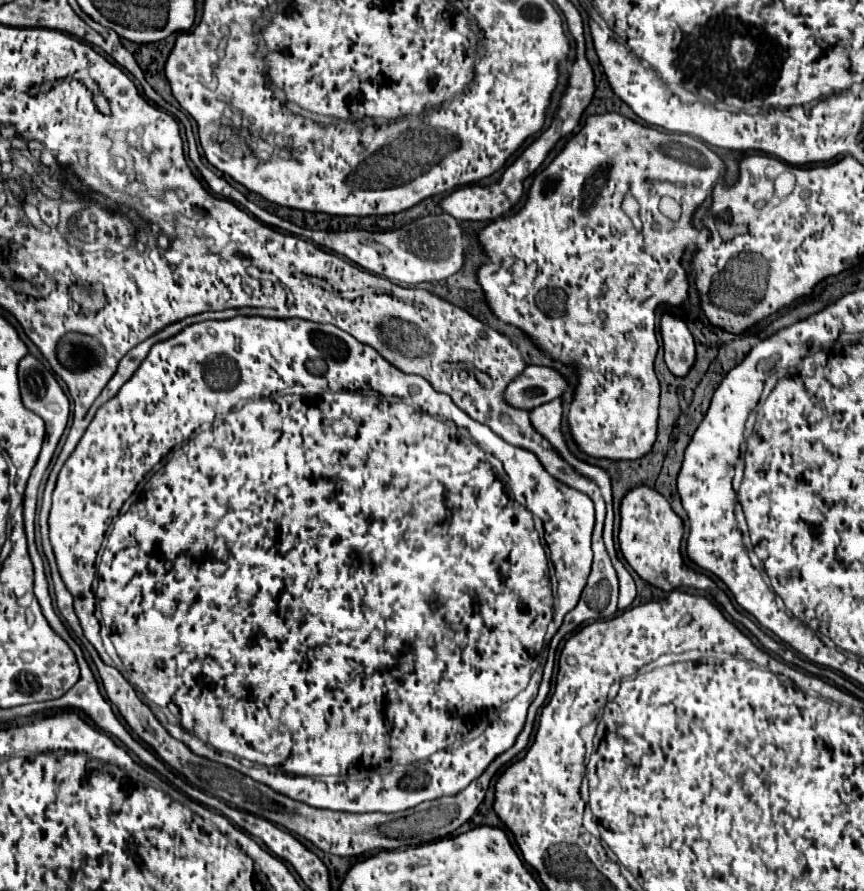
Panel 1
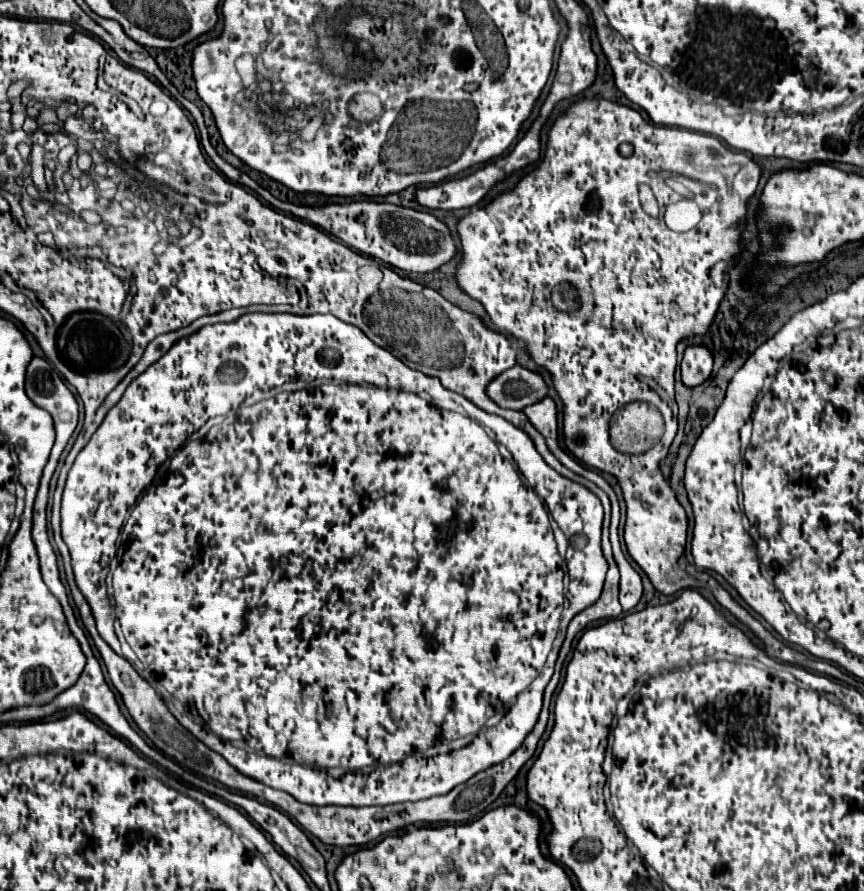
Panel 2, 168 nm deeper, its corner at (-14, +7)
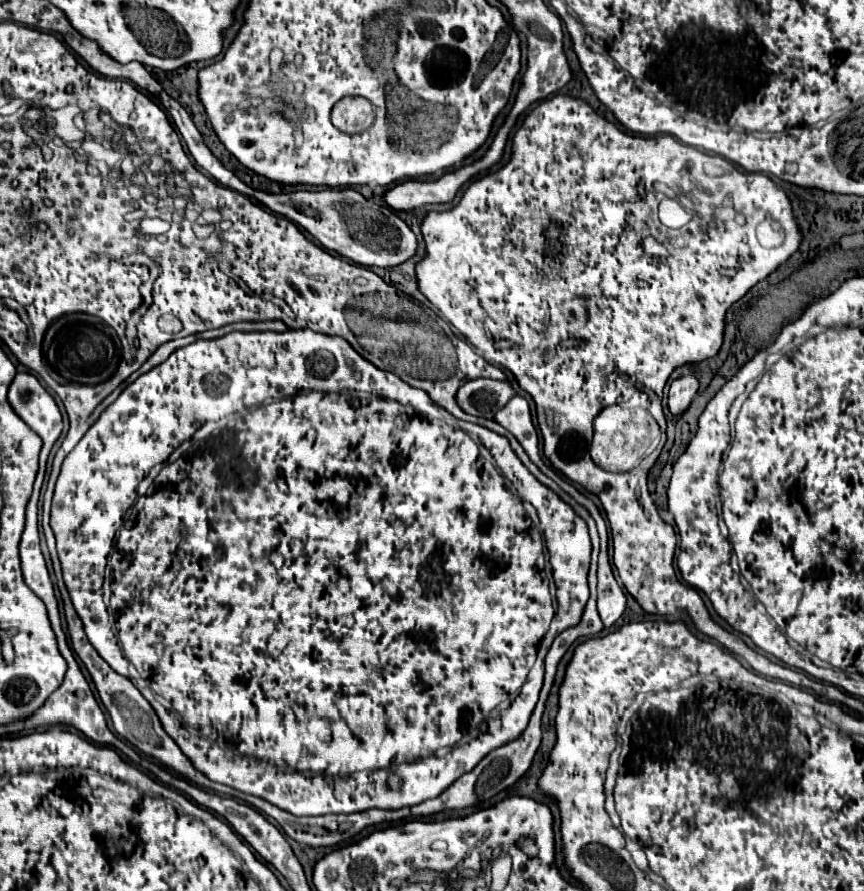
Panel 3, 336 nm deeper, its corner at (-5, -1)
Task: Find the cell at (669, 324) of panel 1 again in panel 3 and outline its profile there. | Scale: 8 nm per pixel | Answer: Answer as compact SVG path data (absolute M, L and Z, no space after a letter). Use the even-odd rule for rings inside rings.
M683 375L681 379L673 381L669 387L669 397L667 397L667 407L671 411L671 415L681 415L687 411L687 407L691 405L695 393L697 393L697 379L693 375Z

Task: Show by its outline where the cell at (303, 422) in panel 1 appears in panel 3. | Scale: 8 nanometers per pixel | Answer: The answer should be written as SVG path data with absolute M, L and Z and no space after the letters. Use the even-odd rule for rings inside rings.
M311 329L285 331L285 333L273 333L273 331L263 331L263 333L239 333L239 331L233 331L233 333L225 335L225 337L211 339L211 341L199 339L199 341L195 341L193 345L187 345L187 347L177 349L175 353L171 353L171 357L169 357L165 363L153 367L149 373L141 375L141 377L135 379L131 385L127 385L125 391L117 397L117 401L111 403L111 405L101 413L101 417L89 427L89 431L85 433L85 437L79 441L79 445L65 457L65 461L63 461L63 465L61 465L61 473L59 473L57 483L55 483L55 493L53 493L53 503L51 503L51 529L53 529L55 539L57 539L57 553L59 553L59 561L61 561L61 567L63 567L63 579L65 579L65 585L67 585L67 591L69 591L69 595L71 595L71 601L73 601L73 607L75 607L79 619L83 621L83 627L85 627L85 633L87 633L91 645L97 649L97 653L101 655L111 668L119 669L119 671L127 671L127 667L129 667L129 677L131 679L135 680L139 677L145 679L145 685L151 687L151 691L147 691L146 688L143 688L140 691L147 701L151 703L151 707L155 709L155 713L159 715L165 733L167 733L169 737L175 739L175 743L179 745L179 749L183 751L183 755L195 765L195 769L199 769L199 771L201 771L205 777L209 777L211 781L229 785L229 787L233 787L233 789L237 789L237 791L243 791L243 793L247 793L247 795L263 797L265 801L277 805L277 807L283 809L283 811L295 813L297 817L303 817L303 815L351 814L359 813L359 811L367 811L367 809L373 809L373 807L379 807L379 809L399 809L399 807L407 807L407 805L417 805L417 803L421 803L421 801L425 801L425 799L437 797L437 795L443 793L455 779L459 779L461 775L473 771L473 767L475 767L489 751L493 751L493 749L505 745L507 741L513 741L515 737L519 737L519 735L523 733L523 729L527 727L527 721L529 721L529 717L531 717L535 705L537 705L544 679L544 659L555 639L555 635L559 635L559 631L563 631L563 629L567 629L567 627L573 627L573 625L581 619L583 607L585 607L585 603L587 603L587 599L589 599L587 571L589 571L589 557L591 557L591 541L589 541L589 535L587 535L587 525L585 525L585 521L583 521L581 517L577 517L575 511L573 511L565 501L561 501L549 487L541 485L541 483L525 469L525 465L519 461L519 457L515 457L515 453L513 453L513 449L509 447L509 441L507 441L505 437L501 437L501 435L497 435L497 433L493 433L493 431L489 431L489 429L481 427L481 425L457 421L457 419L451 417L447 411L443 411L443 408L435 405L425 391L411 387L411 385L403 383L397 375L387 373L387 371L381 371L381 369L377 369L375 365L371 365L369 361L365 361L365 359L363 359L347 341L343 341L343 339L339 339L339 337L329 337L329 335L323 335L323 333L313 333ZM259 401L265 401L265 403L259 405ZM243 409L245 409L245 411L243 411ZM239 411L241 411L241 413L239 413ZM233 413L239 413L239 415L237 415L237 417L225 417L225 415L233 415ZM219 417L221 417L221 419L219 419ZM209 419L219 419L219 421L209 421ZM205 421L209 421L209 423L205 423ZM199 427L201 427L201 429L199 429ZM197 429L199 429L199 431L197 431ZM195 431L197 431L197 433L195 433ZM193 433L195 433L195 435L193 435ZM189 439L191 439L191 441L189 441ZM183 441L187 441L187 443L183 443ZM175 449L177 449L177 451L175 451ZM173 451L177 453L177 457L171 457L171 459L169 459L169 455L171 455ZM167 459L169 459L169 461L167 461ZM165 461L167 461L167 465L165 465ZM162 469L163 471L161 471ZM147 471L150 472L145 477ZM143 477L145 478L143 479ZM156 477L157 479L155 479ZM154 479L155 483L153 483ZM507 480L509 485L507 485ZM152 483L153 485L151 485ZM137 485L139 485L138 489ZM411 485L413 485L413 487L411 487ZM148 488L149 491L147 491ZM146 493L147 495L145 495ZM143 495L145 495L145 497L141 497ZM135 497L139 497L139 501L137 501L137 505L133 507L129 521L125 521L125 525L121 527L123 517L125 517L125 511L131 507L131 501L135 501ZM533 525L543 527L545 547L547 547L547 551L549 551L549 563L551 563L551 571L553 571L553 579L555 579L555 585L557 587L556 612L554 617L553 605L551 605L551 595L549 595L549 587L547 587L547 585L549 585L549 579L547 579L547 573L545 573L543 539L541 533L539 533L539 529L535 529ZM119 527L121 527L121 533L119 533L119 539L117 539L117 551L119 551L119 555L121 555L121 565L119 565L119 567L121 567L121 573L119 573L119 575L113 579L113 583L111 583L111 598L109 606L107 606L109 609L107 613L105 603L103 603L103 573L105 573L105 561L107 561L108 555L113 550L115 531L117 531ZM153 537L155 537L155 541L153 541ZM587 541L589 541L589 543L587 543ZM469 601L471 601L471 603L469 603ZM129 611L133 611L133 615L131 615ZM549 623L551 623L550 627ZM111 624L113 625L112 632L114 633L114 637L113 633L111 633ZM547 629L549 629L548 632ZM545 633L547 633L547 635L545 635ZM543 635L545 635L544 638ZM541 639L543 639L542 642ZM535 657L537 657L536 662ZM129 663L133 663L135 667L132 664L129 666ZM121 667L123 667L123 669L121 669ZM525 679L527 679L527 681L525 681ZM523 681L525 681L524 685ZM521 685L523 685L522 688ZM517 691L519 691L519 693L517 693ZM515 693L517 693L517 695L515 695ZM511 695L515 695L515 697L511 697ZM507 697L509 697L509 699L507 699ZM505 699L507 699L507 701L505 701ZM501 701L503 701L503 705L499 705ZM497 705L499 705L499 707L497 707ZM174 709L181 715L181 718ZM491 709L495 709L495 711L491 713ZM184 723L189 725L189 729L187 729L187 725ZM191 731L197 731L197 733L191 733ZM447 747L449 747L451 751L445 751L445 753L439 757L439 755L437 755L437 749L447 749ZM255 757L257 757L259 761L267 761L267 763L255 763ZM401 763L409 763L411 767L397 767L397 765L401 765ZM389 773L397 773L397 775L403 779L401 791L391 791L391 789L389 789L389 785L387 785ZM335 775L337 775L337 779L329 779L329 777L335 777ZM313 777L323 777L323 779L313 779Z

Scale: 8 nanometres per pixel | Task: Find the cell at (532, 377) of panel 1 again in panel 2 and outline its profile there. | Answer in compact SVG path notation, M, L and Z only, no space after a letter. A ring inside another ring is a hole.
M514 365L488 385L488 395L500 407L524 409L548 395L548 383L540 373L528 371L522 365Z

